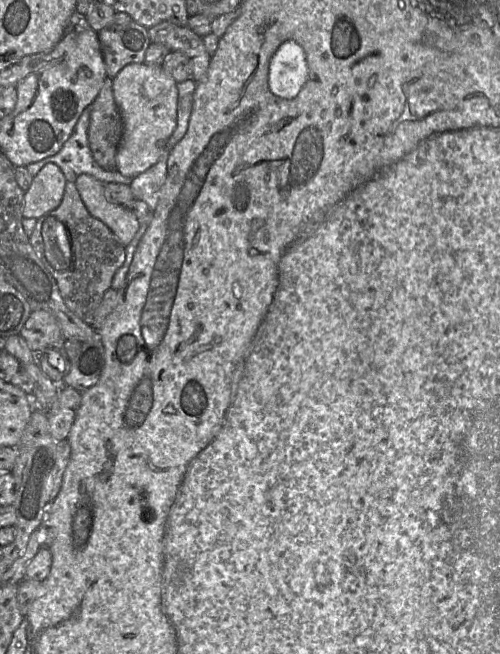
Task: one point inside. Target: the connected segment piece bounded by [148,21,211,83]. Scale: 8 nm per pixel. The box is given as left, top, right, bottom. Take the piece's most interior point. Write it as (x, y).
(176, 38)

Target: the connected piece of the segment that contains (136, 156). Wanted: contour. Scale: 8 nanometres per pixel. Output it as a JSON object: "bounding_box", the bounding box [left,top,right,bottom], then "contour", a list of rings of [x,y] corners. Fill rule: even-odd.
{"bounding_box":[112,63,177,178],"contour":[[[132,63],[112,78],[114,101],[123,122],[123,132],[116,152],[116,170],[134,178],[158,162],[176,128],[177,82],[158,65]]]}

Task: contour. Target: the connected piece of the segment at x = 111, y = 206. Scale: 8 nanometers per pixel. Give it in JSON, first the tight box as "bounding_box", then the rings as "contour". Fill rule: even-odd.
{"bounding_box":[75,174,140,247],"contour":[[[81,174],[75,186],[90,215],[103,222],[126,247],[137,233],[140,223],[123,205],[107,200],[104,185],[91,175]]]}

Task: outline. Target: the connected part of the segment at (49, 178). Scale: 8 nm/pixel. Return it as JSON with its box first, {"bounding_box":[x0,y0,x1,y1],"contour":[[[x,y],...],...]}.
{"bounding_box":[22,163,66,219],"contour":[[[52,163],[45,165],[24,192],[22,216],[38,219],[56,209],[62,201],[66,182],[59,167]]]}

